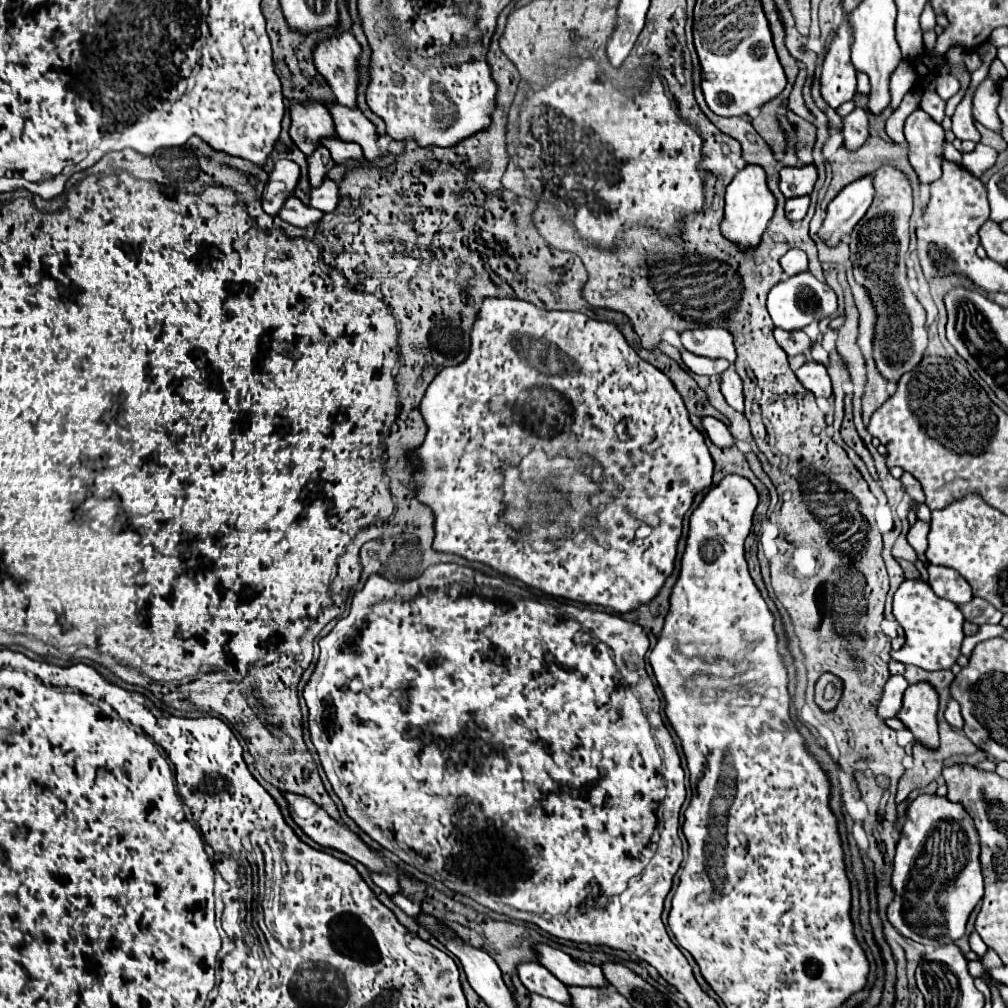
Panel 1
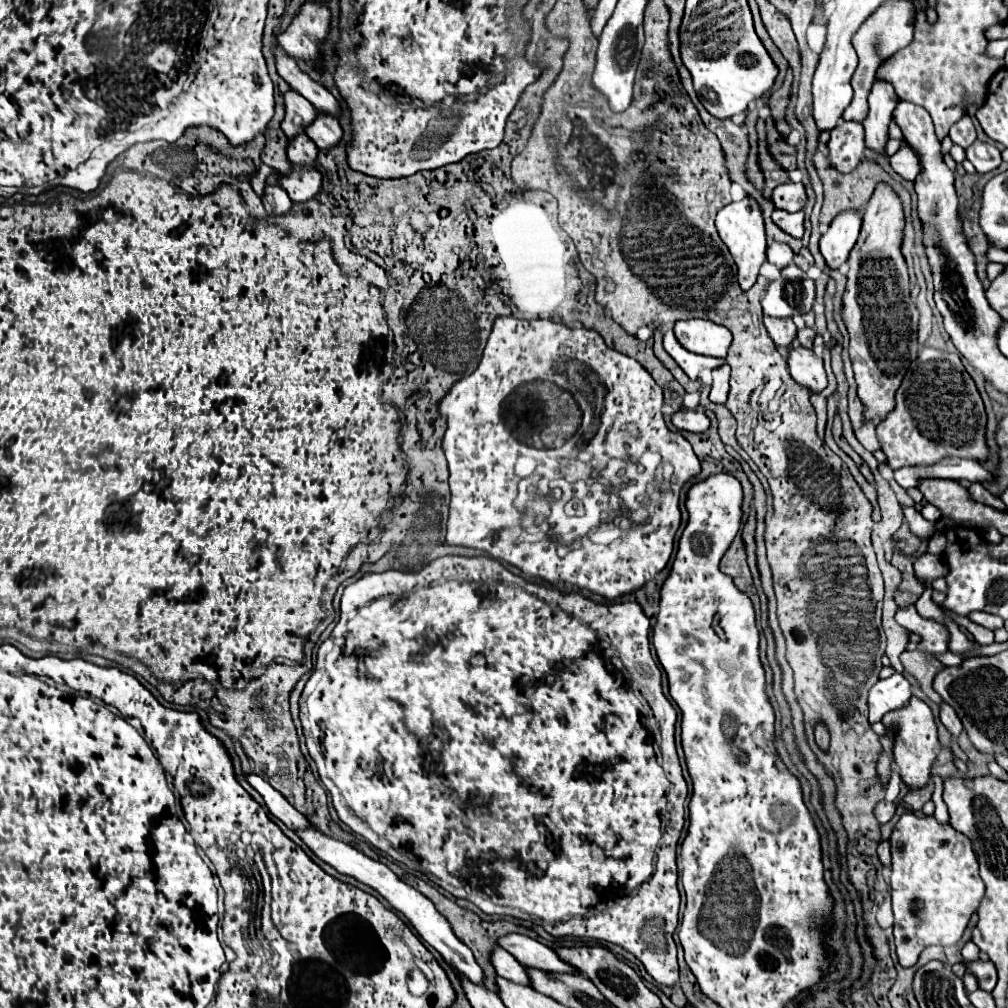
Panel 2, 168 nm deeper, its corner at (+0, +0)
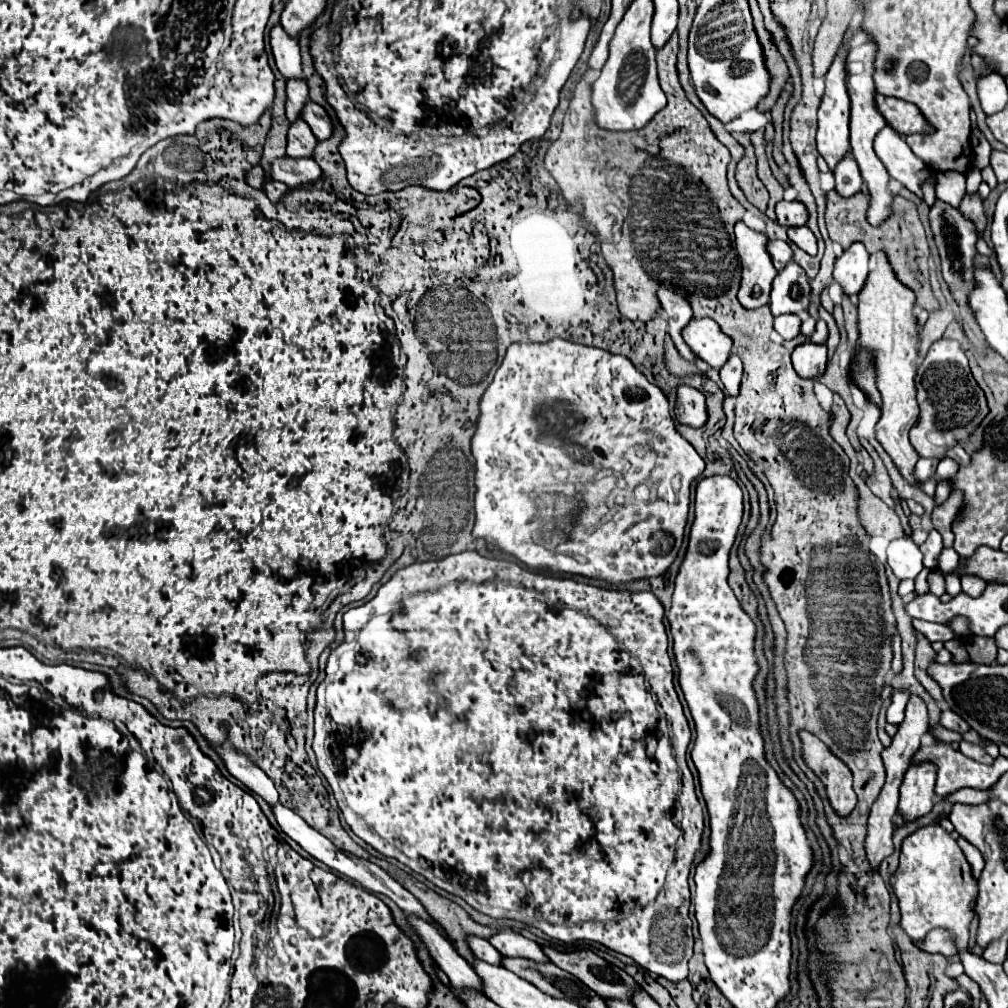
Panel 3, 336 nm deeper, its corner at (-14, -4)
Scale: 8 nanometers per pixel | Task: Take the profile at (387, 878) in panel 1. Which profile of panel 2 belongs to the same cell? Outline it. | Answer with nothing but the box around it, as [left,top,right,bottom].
[296,828,484,984]

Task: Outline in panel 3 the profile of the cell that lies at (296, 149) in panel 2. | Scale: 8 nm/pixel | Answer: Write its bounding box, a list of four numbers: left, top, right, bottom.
[288,120,318,158]

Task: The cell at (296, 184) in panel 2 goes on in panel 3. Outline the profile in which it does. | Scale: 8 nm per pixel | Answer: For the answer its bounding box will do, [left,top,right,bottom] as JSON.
[270,158,322,188]

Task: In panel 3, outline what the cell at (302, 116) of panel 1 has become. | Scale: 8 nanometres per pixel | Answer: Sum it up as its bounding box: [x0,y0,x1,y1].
[286,80,310,122]

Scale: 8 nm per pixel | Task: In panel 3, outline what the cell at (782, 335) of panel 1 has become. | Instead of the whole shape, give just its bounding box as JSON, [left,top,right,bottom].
[774,314,800,340]

